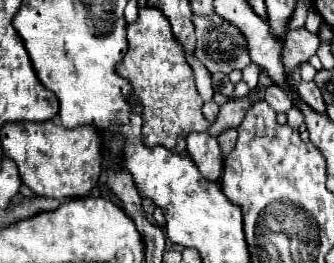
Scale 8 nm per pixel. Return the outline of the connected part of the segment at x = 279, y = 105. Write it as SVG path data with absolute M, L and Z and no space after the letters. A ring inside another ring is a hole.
M273 84L269 90L265 90L265 102L267 102L275 112L287 112L287 110L293 106L291 98L287 96L287 92L285 92L281 86L277 86L277 84Z

